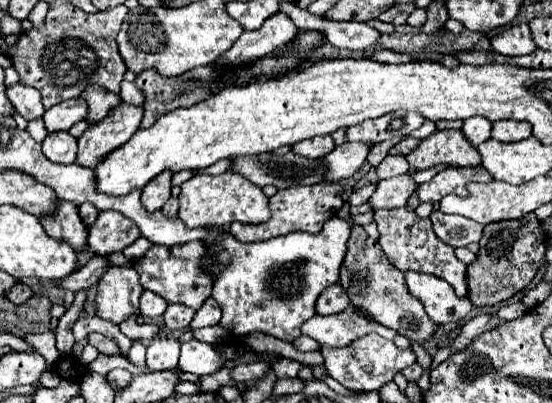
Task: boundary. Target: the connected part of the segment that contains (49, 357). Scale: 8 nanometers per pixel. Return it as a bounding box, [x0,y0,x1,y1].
[24,330,60,363]

